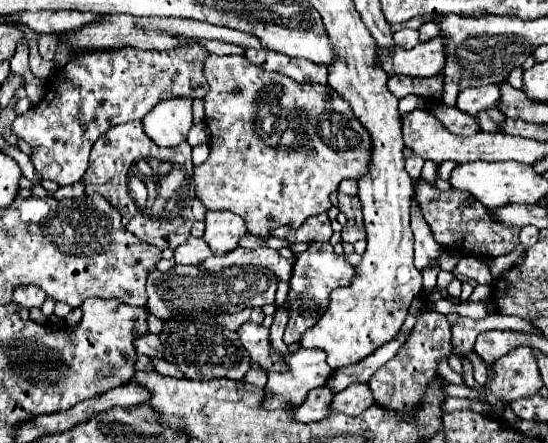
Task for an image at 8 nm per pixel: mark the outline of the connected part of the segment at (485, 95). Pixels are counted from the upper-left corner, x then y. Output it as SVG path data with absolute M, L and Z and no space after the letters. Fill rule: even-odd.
M489 83L485 87L469 87L459 93L457 109L469 115L477 115L479 111L487 109L489 105L495 105L499 97L501 97L501 91L499 91L499 85L495 83Z

